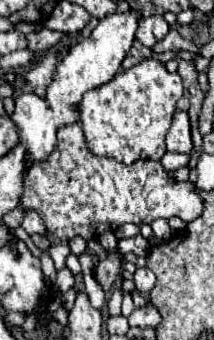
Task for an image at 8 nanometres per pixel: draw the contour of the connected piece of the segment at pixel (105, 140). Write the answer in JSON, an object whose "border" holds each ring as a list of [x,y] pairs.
{"border":[[[146,58],[140,64],[116,74],[108,84],[88,90],[80,102],[80,122],[86,136],[86,146],[94,156],[108,156],[122,164],[136,160],[160,160],[166,154],[166,132],[176,112],[176,102],[182,98],[182,78],[178,72],[168,72],[166,64],[156,58]]]}

